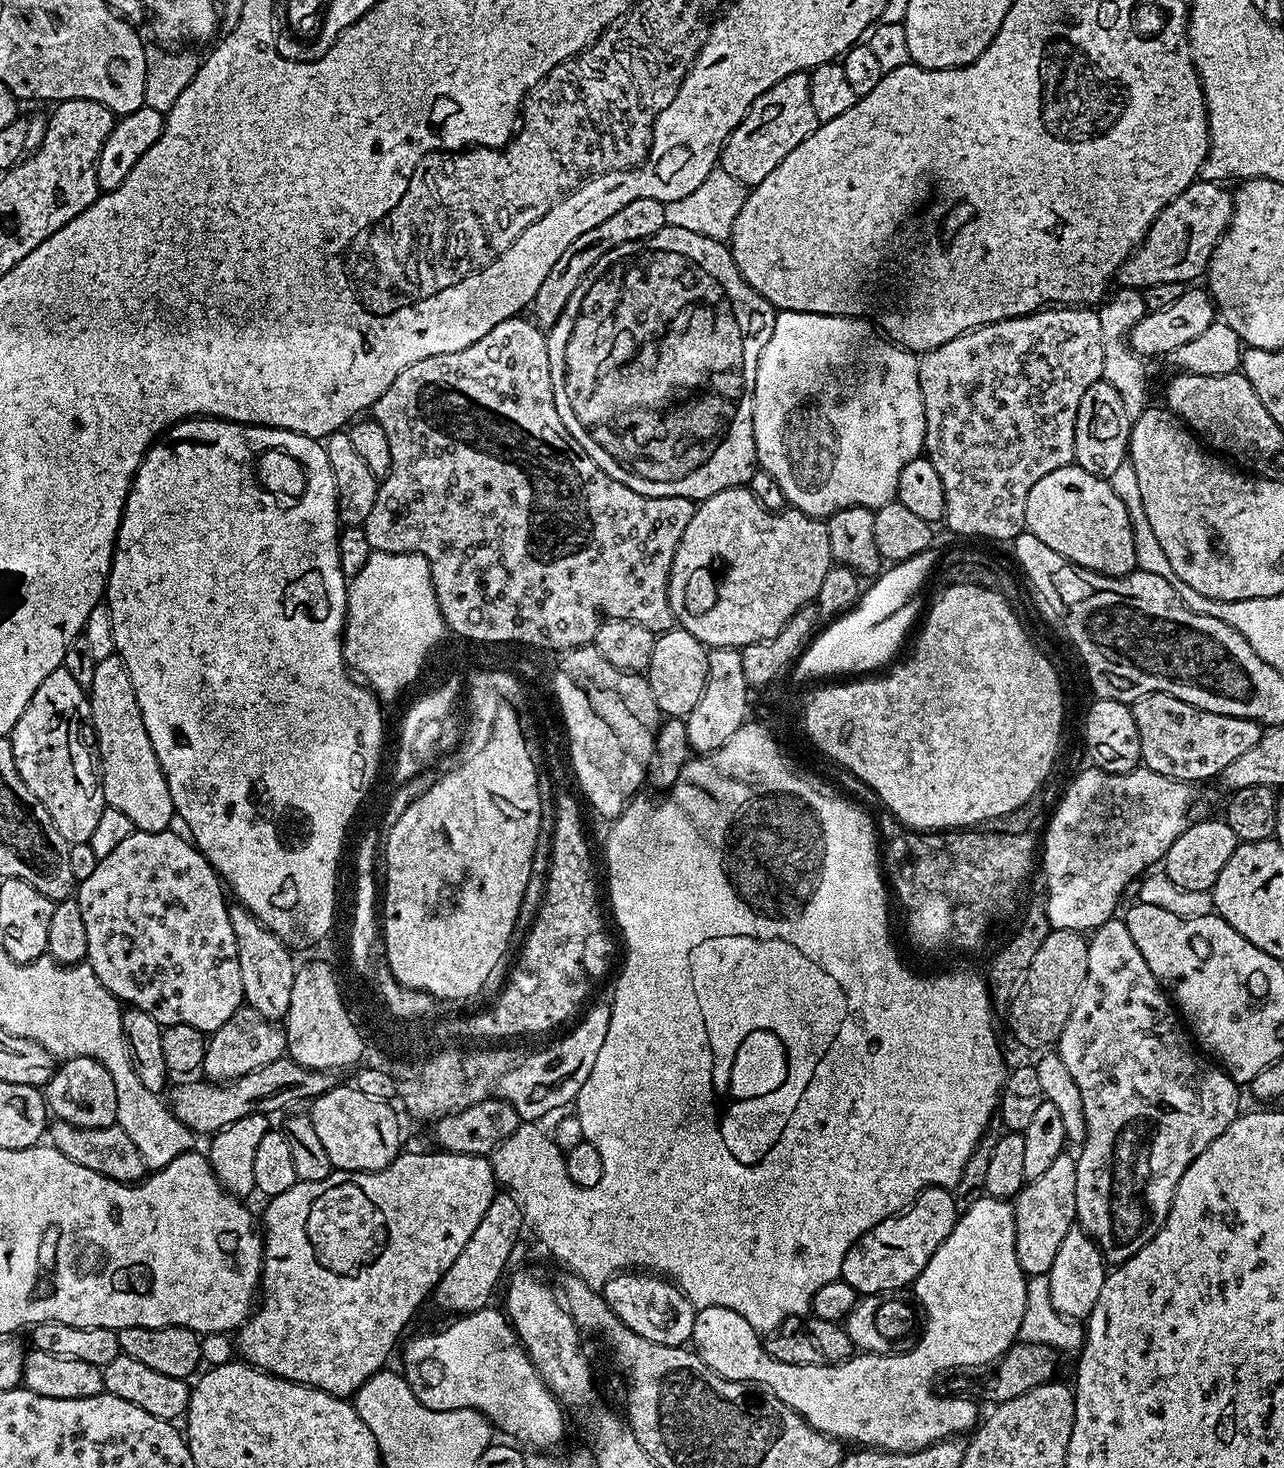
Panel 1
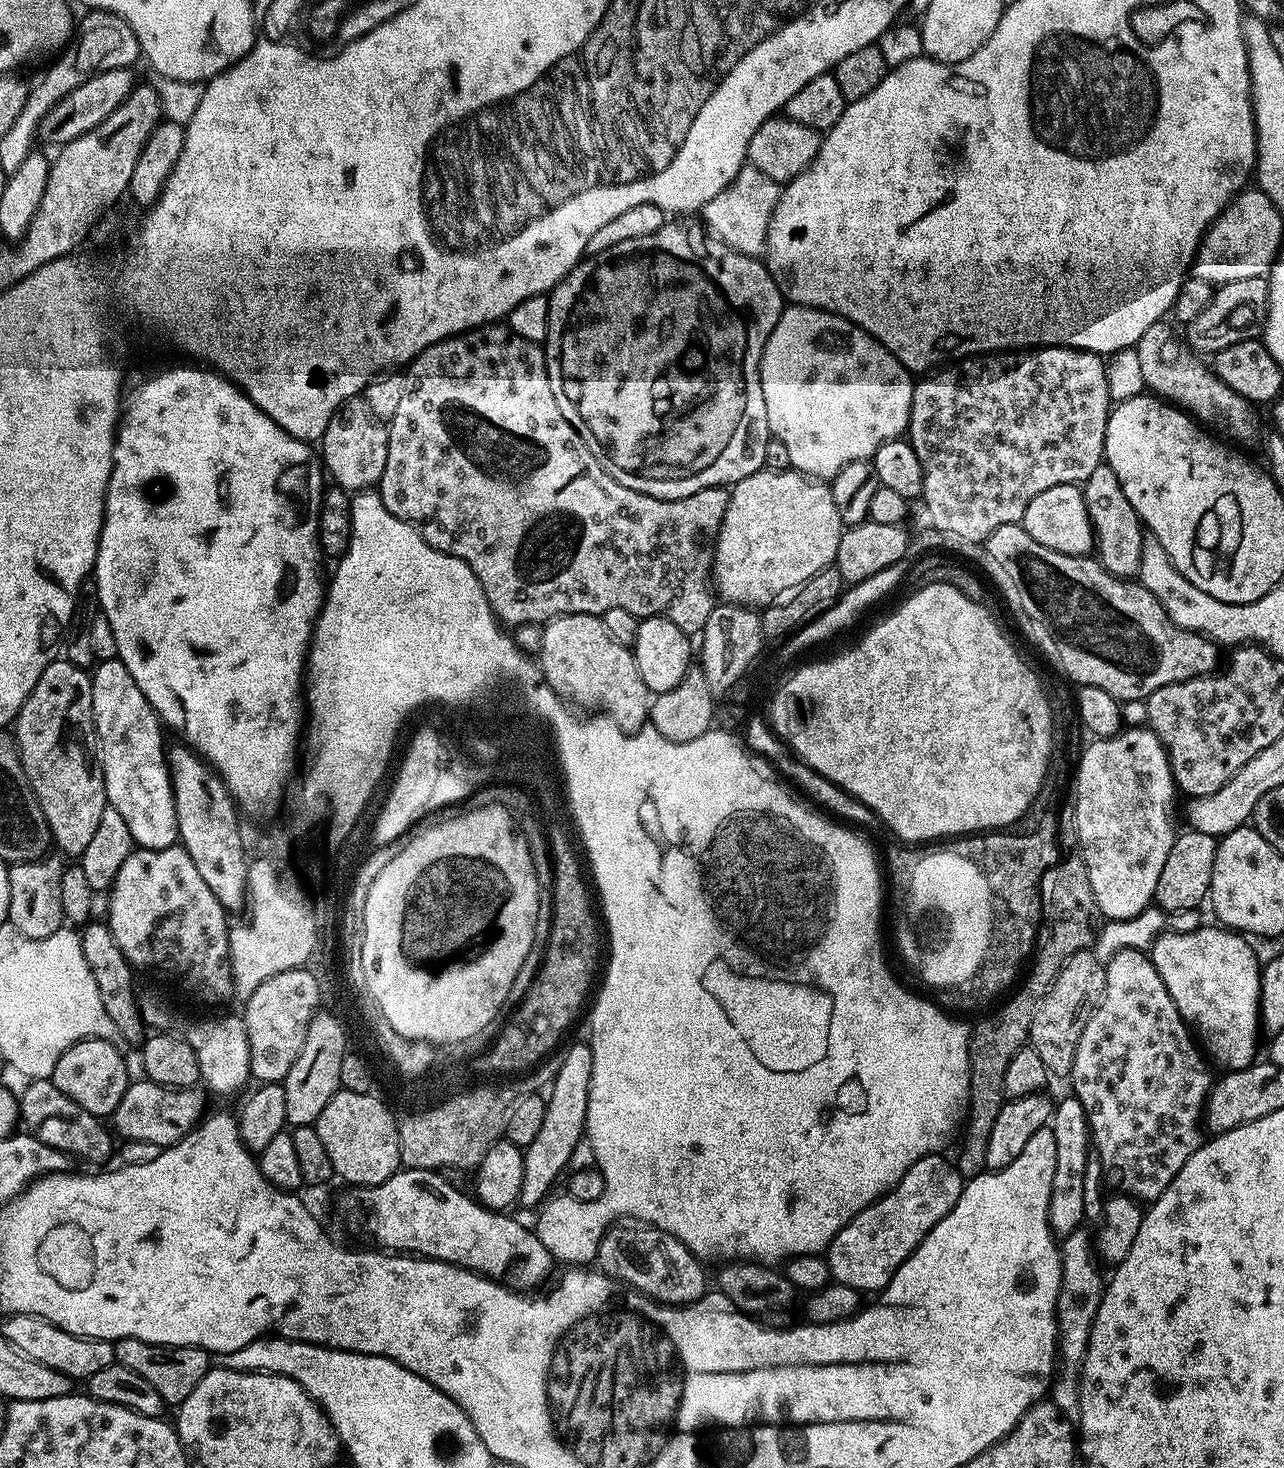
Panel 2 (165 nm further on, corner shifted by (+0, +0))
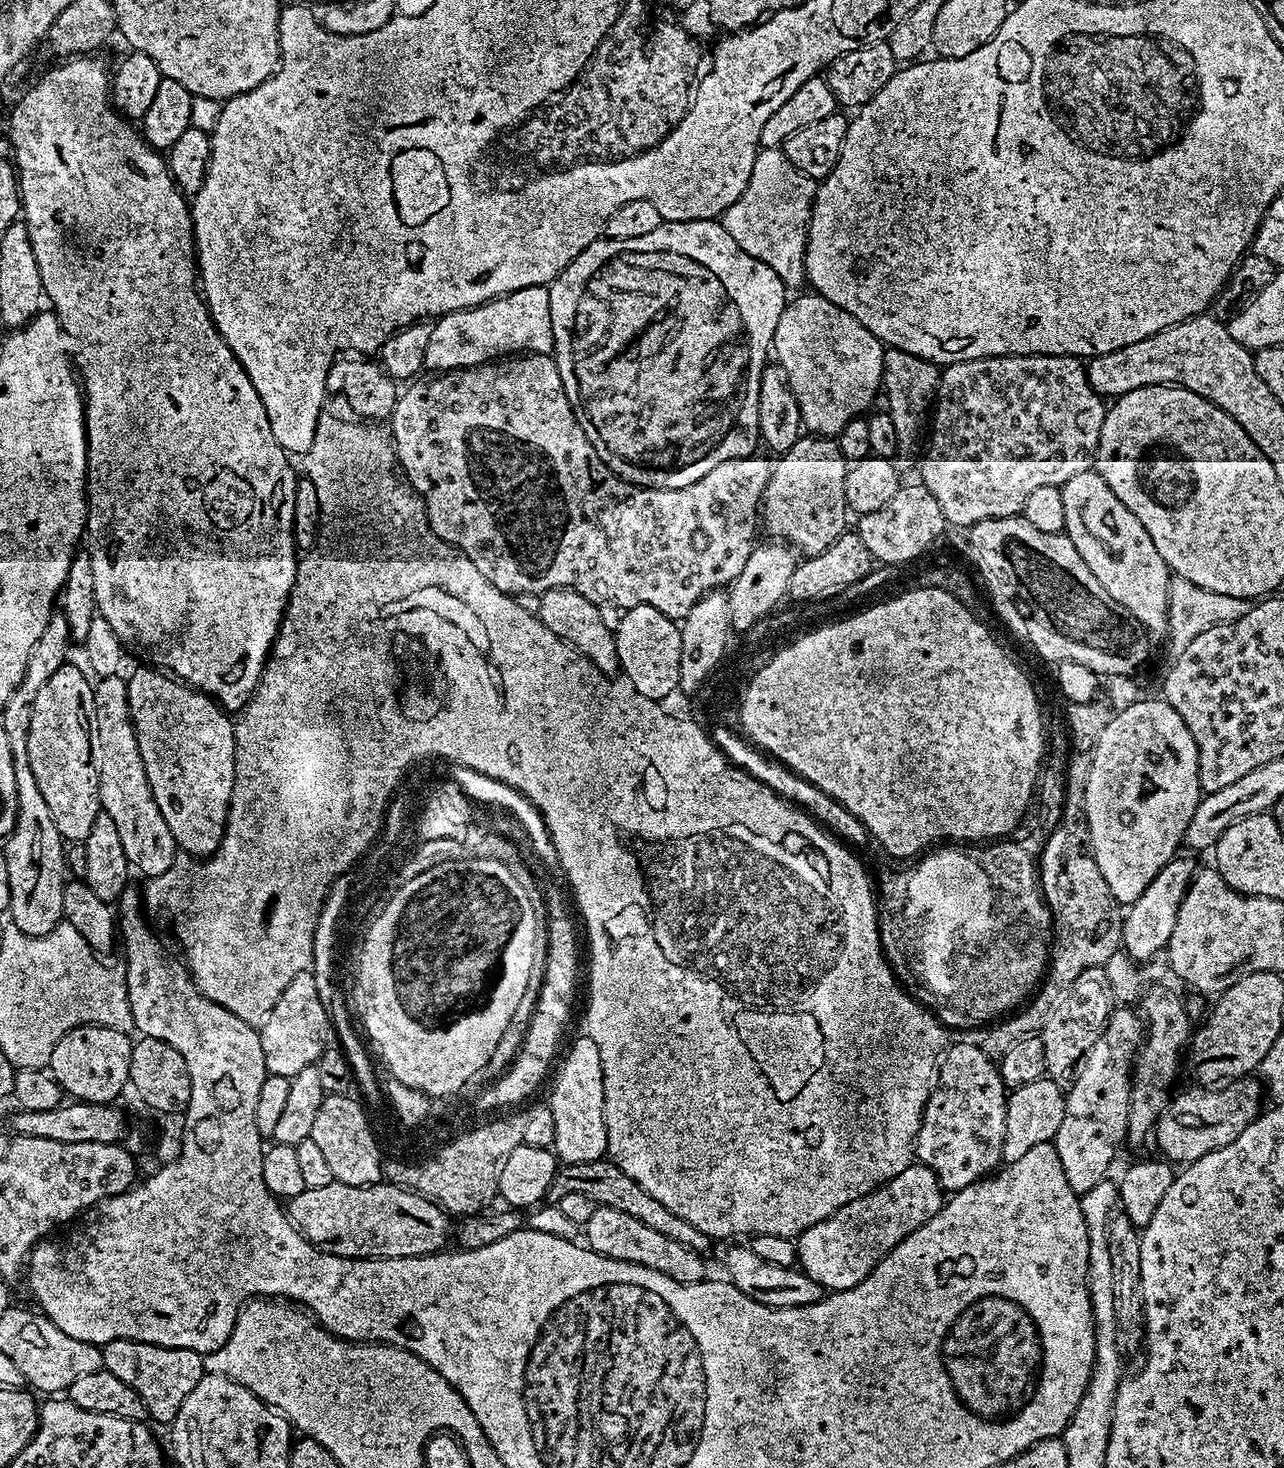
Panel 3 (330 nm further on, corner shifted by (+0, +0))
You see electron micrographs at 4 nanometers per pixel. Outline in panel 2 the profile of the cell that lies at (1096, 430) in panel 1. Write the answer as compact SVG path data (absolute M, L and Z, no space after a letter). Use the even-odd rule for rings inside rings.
M1106 462L1100 463L1094 470L1094 474L1090 474L1090 478L1083 481L1082 491L1088 517L1092 523L1094 552L1100 565L1115 576L1135 577L1140 570L1146 532L1139 516L1136 515L1134 506L1130 506L1126 494L1122 494L1122 486L1118 482L1114 470L1110 470L1110 466Z

